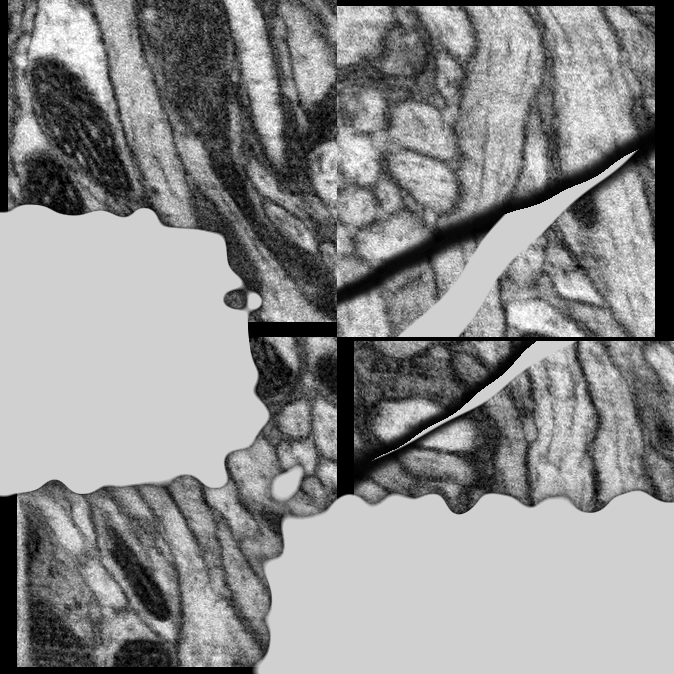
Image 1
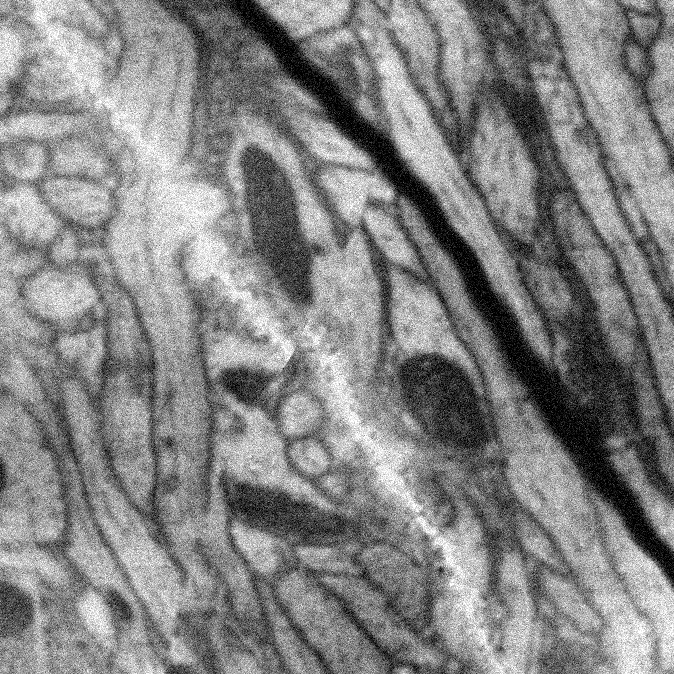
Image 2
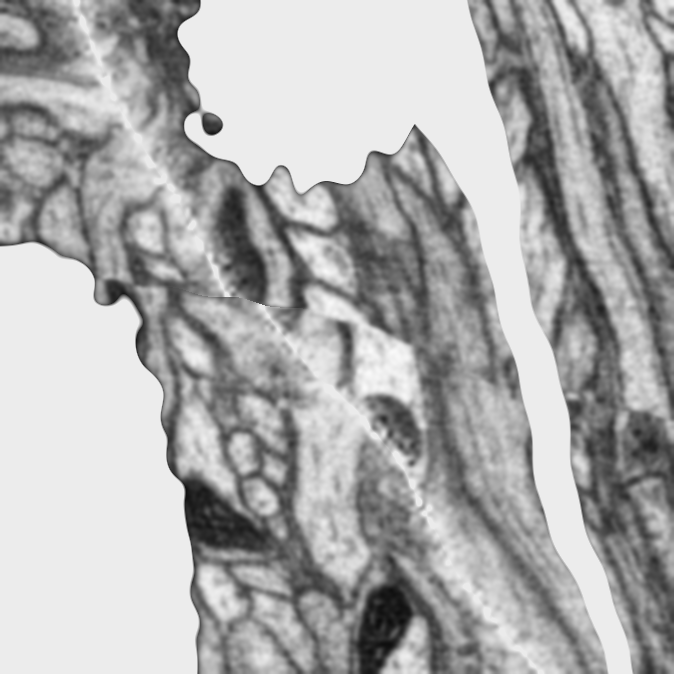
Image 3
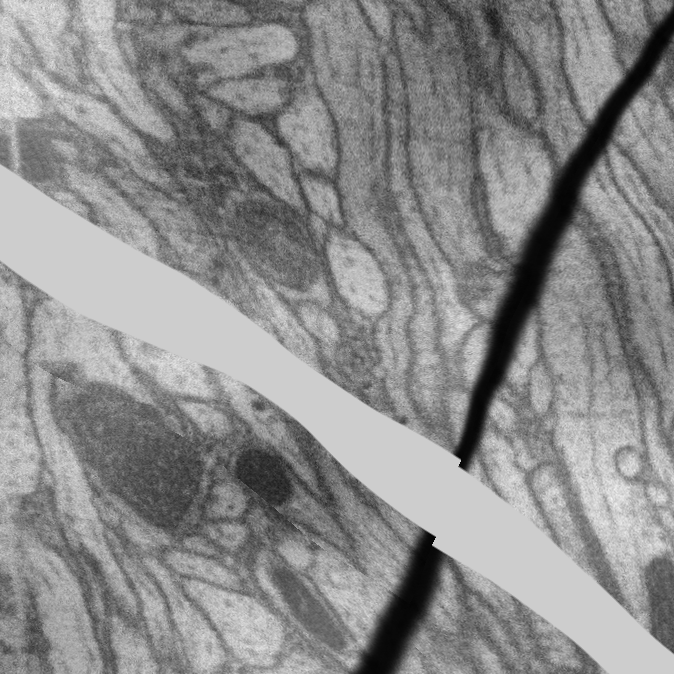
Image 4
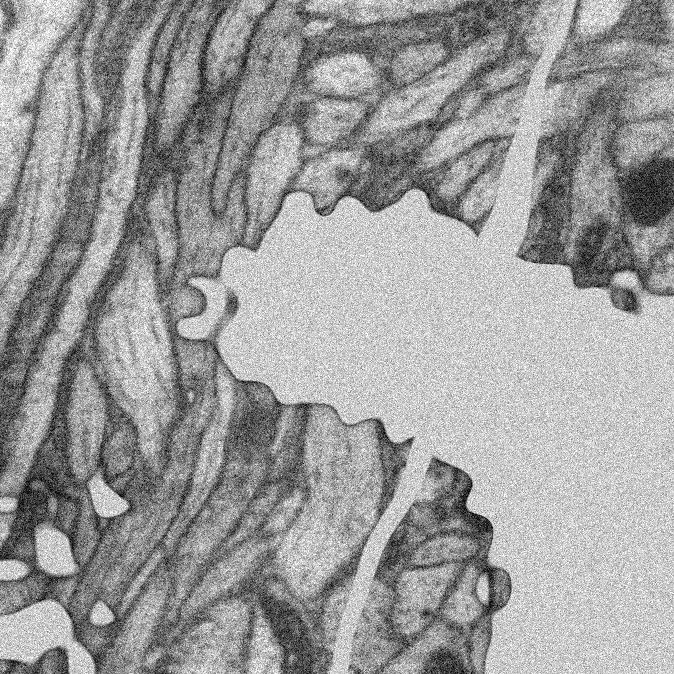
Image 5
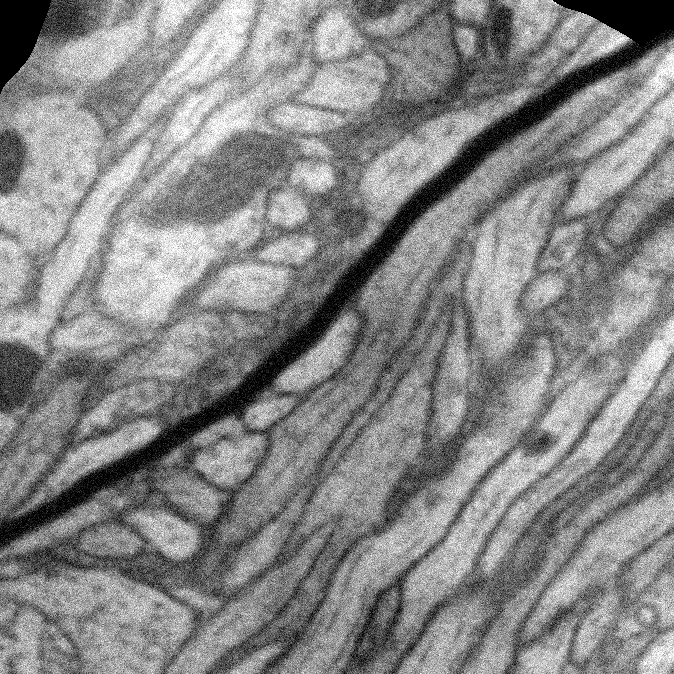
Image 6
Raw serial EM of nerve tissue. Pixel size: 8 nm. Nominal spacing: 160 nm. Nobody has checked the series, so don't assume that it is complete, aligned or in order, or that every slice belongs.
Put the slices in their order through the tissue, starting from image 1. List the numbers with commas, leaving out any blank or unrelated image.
1, 2, 3, 5, 6, 4

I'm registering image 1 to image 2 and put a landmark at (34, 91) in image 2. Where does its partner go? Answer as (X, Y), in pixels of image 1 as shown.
(361, 50)

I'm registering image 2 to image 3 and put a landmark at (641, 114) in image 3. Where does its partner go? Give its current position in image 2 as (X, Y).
(611, 85)

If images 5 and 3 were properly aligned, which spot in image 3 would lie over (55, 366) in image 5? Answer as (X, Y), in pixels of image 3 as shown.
(599, 349)

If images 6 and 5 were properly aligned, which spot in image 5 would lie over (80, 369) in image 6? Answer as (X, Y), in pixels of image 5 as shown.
(593, 228)

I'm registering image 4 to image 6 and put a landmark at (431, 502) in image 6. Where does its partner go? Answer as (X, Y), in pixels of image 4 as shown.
(539, 188)

